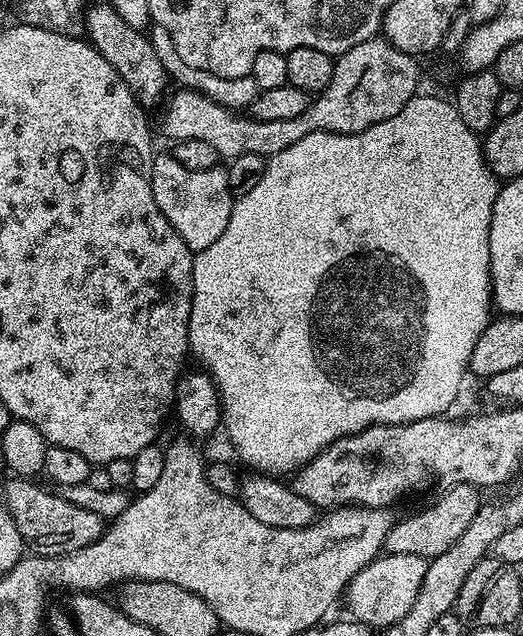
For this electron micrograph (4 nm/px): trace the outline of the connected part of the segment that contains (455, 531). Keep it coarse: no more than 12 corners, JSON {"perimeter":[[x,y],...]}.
{"perimeter":[[456,483],[430,507],[398,518],[388,554],[430,560],[447,553],[483,502]]}

